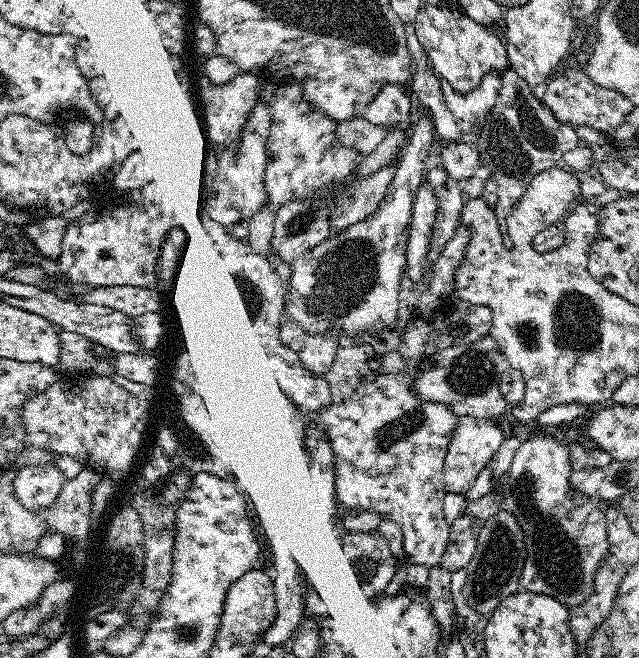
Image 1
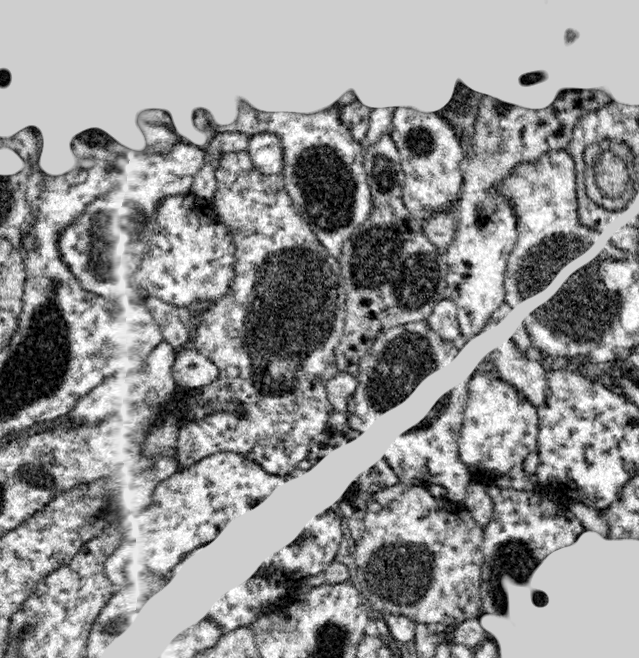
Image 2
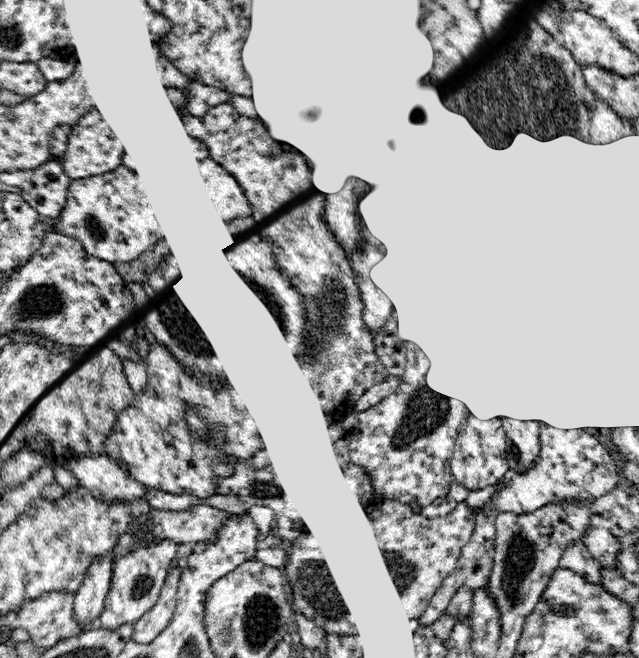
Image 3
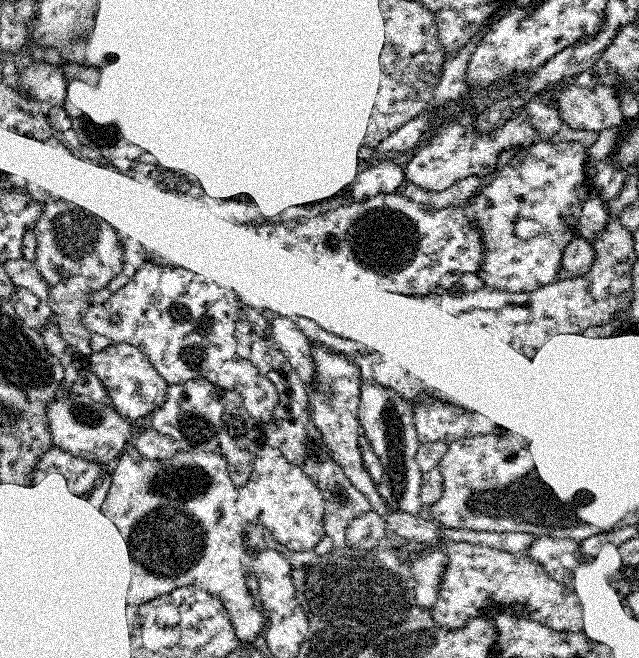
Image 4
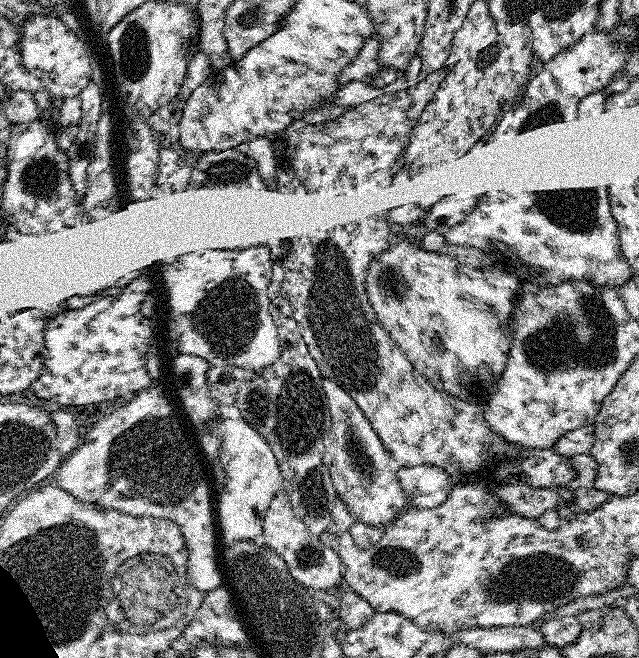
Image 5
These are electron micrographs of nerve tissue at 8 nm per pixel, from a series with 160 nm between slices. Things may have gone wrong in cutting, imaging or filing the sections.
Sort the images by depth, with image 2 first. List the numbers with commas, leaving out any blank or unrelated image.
2, 5, 3, 4, 1

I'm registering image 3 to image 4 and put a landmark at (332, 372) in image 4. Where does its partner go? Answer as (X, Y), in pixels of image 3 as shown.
(352, 299)

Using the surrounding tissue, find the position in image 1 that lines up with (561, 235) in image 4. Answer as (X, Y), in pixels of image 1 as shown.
(134, 193)

